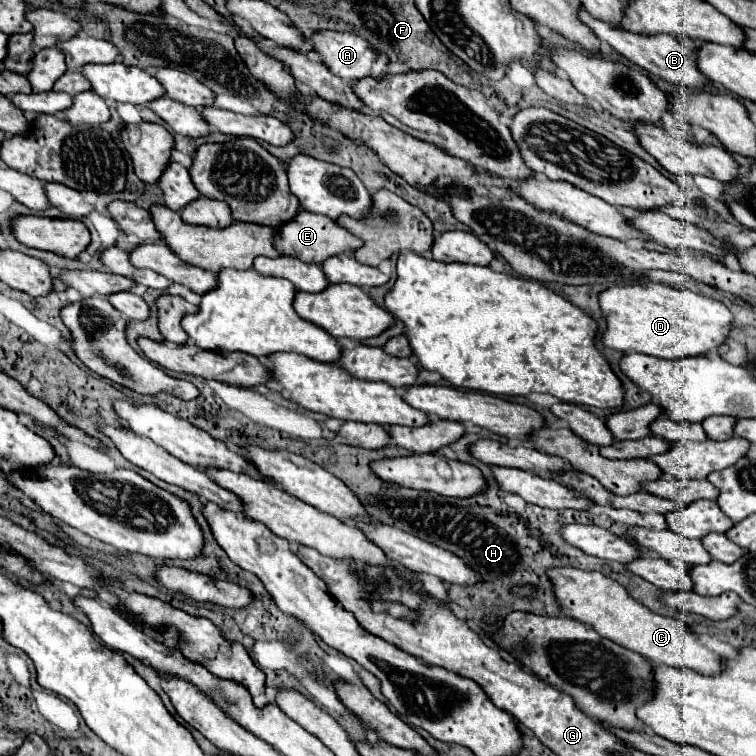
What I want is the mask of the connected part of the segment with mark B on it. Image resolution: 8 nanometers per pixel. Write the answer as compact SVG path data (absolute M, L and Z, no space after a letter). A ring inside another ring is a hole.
M581 9L581 21L587 23L601 41L607 41L617 53L627 57L631 63L635 63L637 67L641 67L649 75L655 75L663 81L669 81L673 85L683 85L683 87L689 87L689 89L703 89L709 83L709 79L697 69L695 61L697 61L699 45L693 39L679 39L679 37L673 37L673 35L647 37L647 35L631 33L631 31L621 31L621 29L615 29L611 25L605 25L603 21L591 17L585 9Z

